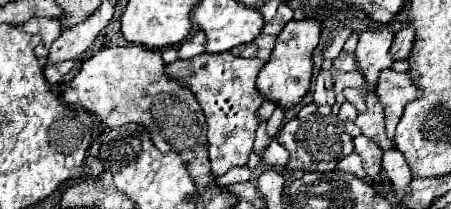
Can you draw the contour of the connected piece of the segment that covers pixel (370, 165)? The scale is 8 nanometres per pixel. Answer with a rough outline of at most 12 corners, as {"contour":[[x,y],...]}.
{"contour":[[357,136],[355,152],[367,176],[381,172],[381,146]]}

